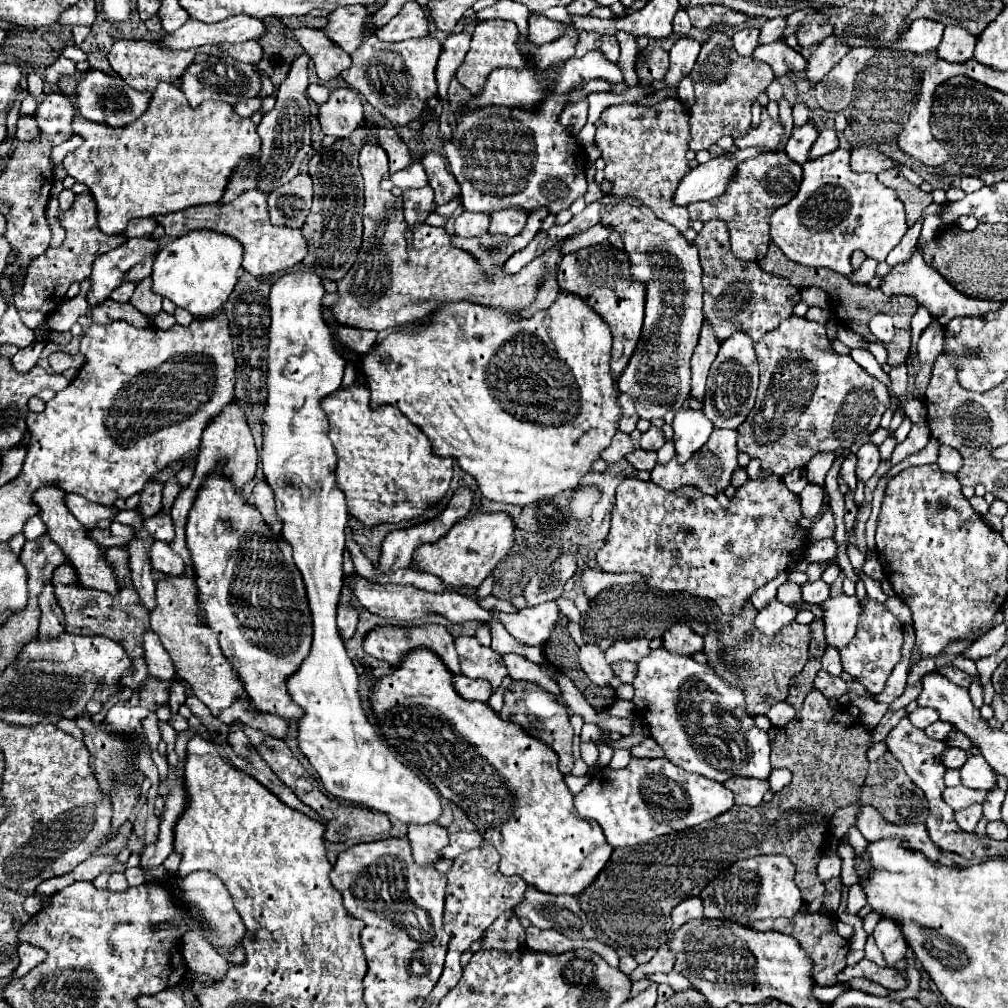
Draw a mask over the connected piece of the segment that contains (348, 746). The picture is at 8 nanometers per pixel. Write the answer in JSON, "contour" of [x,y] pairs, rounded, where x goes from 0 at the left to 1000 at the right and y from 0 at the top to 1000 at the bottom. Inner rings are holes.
{"contour":[[[295,267],[279,273],[267,291],[269,307],[269,324],[267,324],[267,376],[265,376],[265,404],[259,414],[261,418],[261,447],[259,459],[263,477],[273,487],[275,513],[281,517],[279,531],[291,543],[291,557],[299,566],[305,596],[311,612],[311,642],[307,652],[299,662],[285,674],[285,686],[301,703],[301,711],[295,717],[295,737],[299,747],[307,753],[309,761],[318,771],[324,787],[346,797],[384,807],[400,816],[432,816],[438,811],[438,793],[436,787],[416,773],[406,761],[402,761],[382,739],[372,719],[364,713],[358,693],[354,688],[354,664],[344,650],[338,624],[334,624],[334,600],[340,582],[340,545],[342,545],[342,519],[344,519],[344,501],[340,487],[332,479],[332,461],[334,453],[330,441],[324,434],[324,412],[320,410],[316,398],[338,384],[342,354],[336,350],[336,340],[320,316],[320,279],[313,271]]]}

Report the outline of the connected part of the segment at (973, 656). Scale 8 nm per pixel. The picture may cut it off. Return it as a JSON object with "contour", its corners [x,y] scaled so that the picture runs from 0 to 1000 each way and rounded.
{"contour":[[[993,618],[993,620],[985,622],[981,628],[973,630],[969,636],[965,636],[965,638],[955,646],[955,652],[969,658],[971,654],[989,648],[989,646],[997,640],[997,636],[999,636],[999,620]]]}

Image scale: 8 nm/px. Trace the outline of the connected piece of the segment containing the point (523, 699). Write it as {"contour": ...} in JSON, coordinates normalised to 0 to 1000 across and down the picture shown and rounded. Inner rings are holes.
{"contour":[[[509,676],[507,682],[501,686],[501,697],[495,707],[499,713],[505,713],[513,719],[517,719],[525,729],[529,729],[535,735],[541,735],[553,749],[555,749],[555,765],[557,767],[566,767],[568,761],[568,747],[566,747],[566,735],[568,735],[568,723],[564,717],[564,707],[563,701],[553,695],[551,689],[539,686],[537,682],[529,678],[515,678]]]}

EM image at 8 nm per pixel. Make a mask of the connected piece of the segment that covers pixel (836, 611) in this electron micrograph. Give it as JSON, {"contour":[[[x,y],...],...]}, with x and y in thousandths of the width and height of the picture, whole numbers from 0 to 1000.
{"contour":[[[834,590],[818,596],[816,604],[818,604],[820,640],[836,644],[850,626],[850,616],[854,612],[854,598],[850,592]]]}

